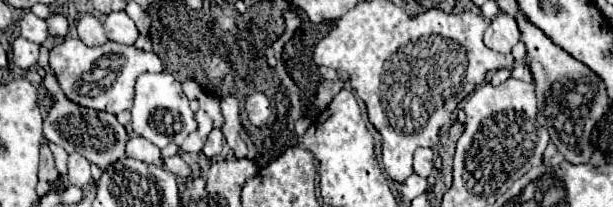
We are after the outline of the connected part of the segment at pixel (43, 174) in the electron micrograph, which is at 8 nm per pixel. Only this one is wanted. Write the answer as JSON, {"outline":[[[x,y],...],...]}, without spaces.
{"outline":[[[42,143],[42,145],[40,145],[40,169],[38,169],[38,179],[40,179],[40,181],[48,181],[48,183],[58,181],[58,173],[56,173],[56,169],[54,169],[52,151],[50,151],[48,143]]]}

